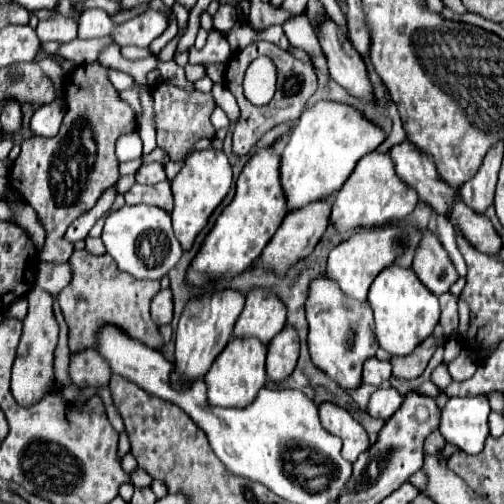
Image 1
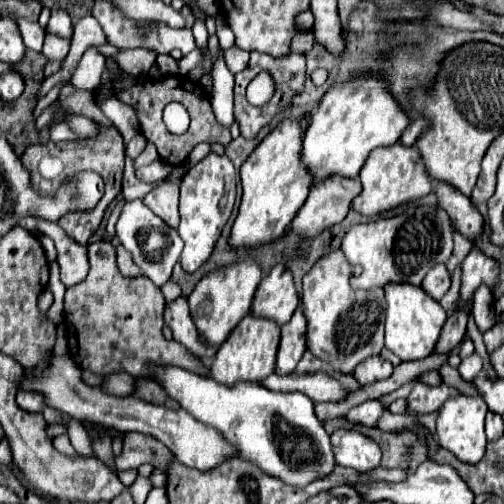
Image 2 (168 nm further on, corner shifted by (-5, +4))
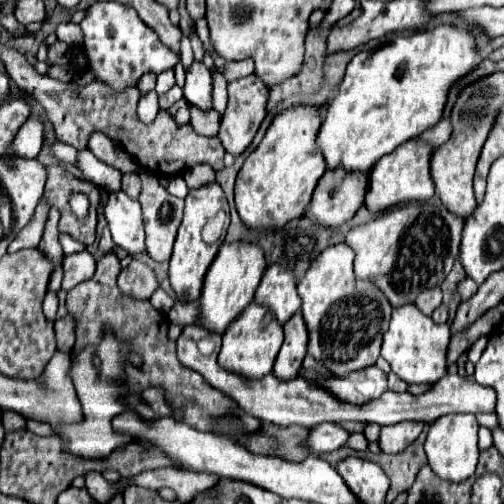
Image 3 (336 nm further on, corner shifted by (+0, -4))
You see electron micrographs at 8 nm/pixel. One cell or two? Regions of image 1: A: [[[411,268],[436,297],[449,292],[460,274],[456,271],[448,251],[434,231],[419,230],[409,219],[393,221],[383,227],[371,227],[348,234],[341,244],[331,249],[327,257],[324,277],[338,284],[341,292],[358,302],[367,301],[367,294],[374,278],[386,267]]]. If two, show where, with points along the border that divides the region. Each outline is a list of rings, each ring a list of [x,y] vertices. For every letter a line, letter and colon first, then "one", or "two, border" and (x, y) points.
A: two, border (419, 230), (420, 241), (413, 252), (412, 266)

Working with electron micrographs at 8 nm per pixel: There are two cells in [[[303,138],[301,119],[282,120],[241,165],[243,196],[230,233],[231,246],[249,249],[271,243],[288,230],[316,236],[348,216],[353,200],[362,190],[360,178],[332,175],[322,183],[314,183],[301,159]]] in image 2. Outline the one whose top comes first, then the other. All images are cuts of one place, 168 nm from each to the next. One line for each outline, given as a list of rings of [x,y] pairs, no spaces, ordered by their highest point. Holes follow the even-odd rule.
[[[287,118],[280,122],[241,165],[243,189],[236,220],[230,233],[231,246],[249,249],[277,240],[290,230],[293,218],[307,200],[314,180],[301,159],[304,132],[301,119]]]
[[[332,175],[322,183],[314,183],[301,209],[293,218],[290,230],[303,236],[316,236],[319,233],[340,224],[352,209],[352,202],[362,190],[360,178],[345,178],[341,175]]]

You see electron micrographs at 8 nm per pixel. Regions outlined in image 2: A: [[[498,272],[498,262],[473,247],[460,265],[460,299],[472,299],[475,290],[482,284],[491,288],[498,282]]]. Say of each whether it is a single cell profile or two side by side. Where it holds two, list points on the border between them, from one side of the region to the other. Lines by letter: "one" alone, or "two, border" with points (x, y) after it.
A: one

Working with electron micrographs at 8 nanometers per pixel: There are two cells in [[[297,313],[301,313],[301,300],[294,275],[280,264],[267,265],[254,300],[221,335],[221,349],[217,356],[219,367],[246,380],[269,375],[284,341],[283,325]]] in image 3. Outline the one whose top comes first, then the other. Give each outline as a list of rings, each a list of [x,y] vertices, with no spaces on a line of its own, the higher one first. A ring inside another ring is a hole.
[[[280,264],[267,265],[253,302],[269,309],[280,325],[286,324],[294,314],[301,313],[297,281],[292,272]]]
[[[251,302],[242,312],[241,316],[237,316],[236,320],[230,324],[230,327],[225,330],[224,335],[221,335],[221,349],[217,356],[219,367],[227,372],[232,372],[237,376],[241,376],[246,380],[258,380],[269,375],[274,367],[274,362],[280,347],[284,341],[283,325],[275,321],[275,317],[270,314],[269,309],[261,305]]]

